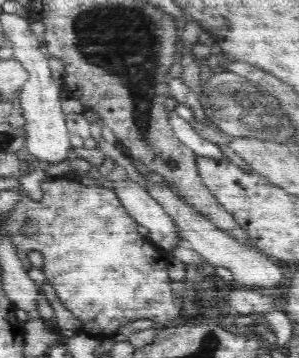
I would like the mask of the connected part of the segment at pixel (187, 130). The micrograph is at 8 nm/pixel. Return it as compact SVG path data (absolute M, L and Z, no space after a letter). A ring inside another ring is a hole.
M174 110L168 112L170 128L174 131L174 135L183 143L188 149L191 149L197 157L205 157L207 159L225 159L222 154L220 145L203 140L203 137L192 129L191 123L187 123Z

